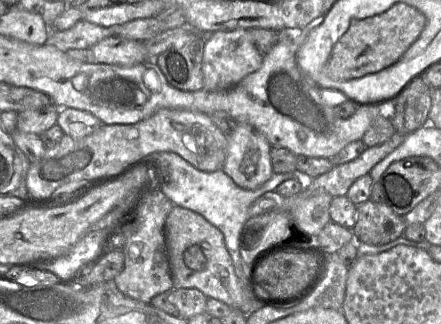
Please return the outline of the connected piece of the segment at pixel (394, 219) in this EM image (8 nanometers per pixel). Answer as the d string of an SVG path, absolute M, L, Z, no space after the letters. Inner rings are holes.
M370 199L356 207L356 222L352 228L355 241L384 245L403 236L406 223L385 203Z

